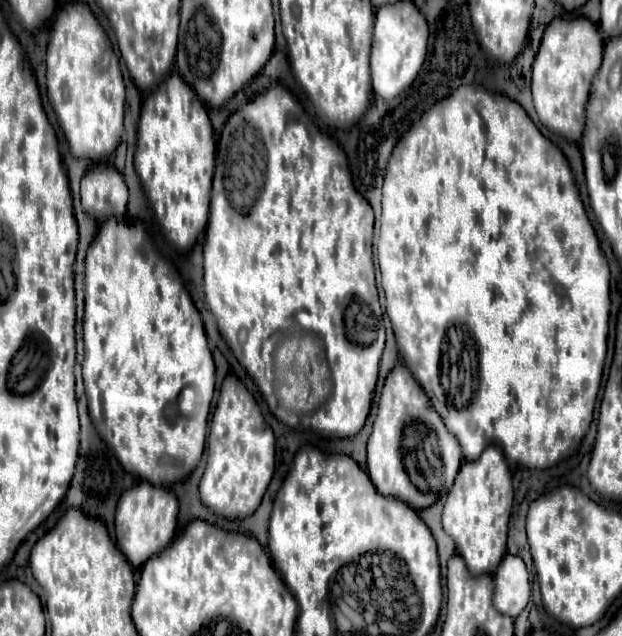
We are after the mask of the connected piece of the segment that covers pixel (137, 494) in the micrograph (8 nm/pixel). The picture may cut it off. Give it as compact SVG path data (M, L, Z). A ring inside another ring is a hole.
M139 483L121 495L115 515L115 539L119 551L127 557L129 565L141 567L147 559L159 555L173 541L175 527L177 499L173 491L163 487L147 487L147 483Z

